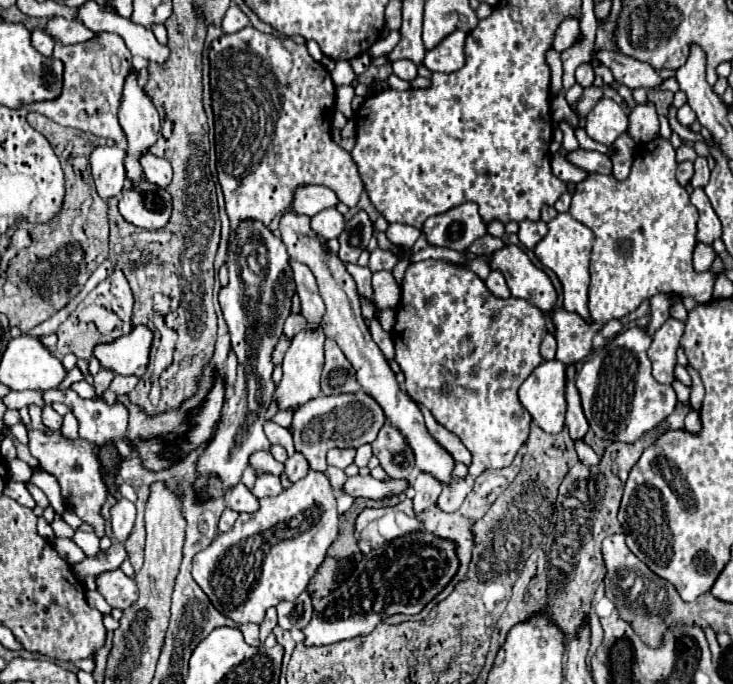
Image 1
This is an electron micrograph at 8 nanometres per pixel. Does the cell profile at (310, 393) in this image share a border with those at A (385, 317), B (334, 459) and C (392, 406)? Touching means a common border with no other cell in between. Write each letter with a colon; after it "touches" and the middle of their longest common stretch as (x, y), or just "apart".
A: apart
B: apart
C: touches (323, 330)

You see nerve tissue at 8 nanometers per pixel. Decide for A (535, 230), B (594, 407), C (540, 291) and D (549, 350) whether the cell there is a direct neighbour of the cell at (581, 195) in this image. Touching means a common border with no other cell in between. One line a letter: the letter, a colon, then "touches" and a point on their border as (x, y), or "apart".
A: apart
B: touches (586, 357)
C: touches (551, 320)
D: touches (556, 344)

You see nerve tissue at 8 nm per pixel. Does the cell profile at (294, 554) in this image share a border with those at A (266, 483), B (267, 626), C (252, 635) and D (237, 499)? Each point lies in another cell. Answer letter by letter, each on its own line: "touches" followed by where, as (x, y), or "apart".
A: touches (272, 495)
B: touches (266, 611)
C: touches (250, 622)
D: touches (254, 511)

